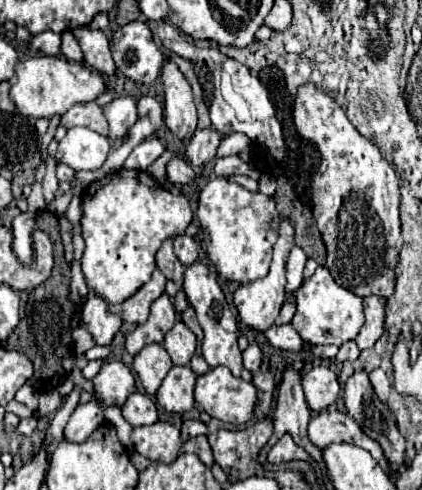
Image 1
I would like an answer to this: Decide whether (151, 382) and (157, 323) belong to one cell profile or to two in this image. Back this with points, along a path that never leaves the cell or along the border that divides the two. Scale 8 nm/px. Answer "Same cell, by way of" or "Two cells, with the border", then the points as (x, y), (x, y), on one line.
Two cells, with the border (132, 359), (147, 345), (152, 345), (153, 343), (162, 345)

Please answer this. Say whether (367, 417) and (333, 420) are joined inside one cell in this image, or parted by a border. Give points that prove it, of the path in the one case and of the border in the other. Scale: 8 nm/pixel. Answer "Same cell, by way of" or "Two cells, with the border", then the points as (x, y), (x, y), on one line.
Two cells, with the border (346, 412), (347, 415), (350, 415), (355, 420), (355, 423), (359, 424), (359, 427), (361, 427), (367, 437), (379, 443), (384, 453)

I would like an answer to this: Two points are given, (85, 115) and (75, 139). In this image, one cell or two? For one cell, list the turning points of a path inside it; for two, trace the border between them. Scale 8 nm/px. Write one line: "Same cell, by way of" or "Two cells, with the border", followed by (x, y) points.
Two cells, with the border (68, 130), (71, 127), (83, 126), (88, 127), (89, 129), (92, 129), (93, 131), (100, 133), (101, 135), (108, 136)

